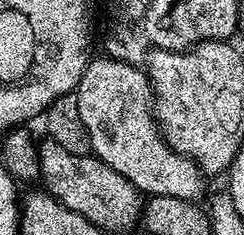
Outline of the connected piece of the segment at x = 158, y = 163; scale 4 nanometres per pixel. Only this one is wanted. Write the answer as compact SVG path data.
M91 59L80 78L76 95L84 130L88 130L90 151L147 197L171 195L201 201L207 177L187 156L173 152L162 139L156 123L154 94L150 78L141 67L123 60Z

